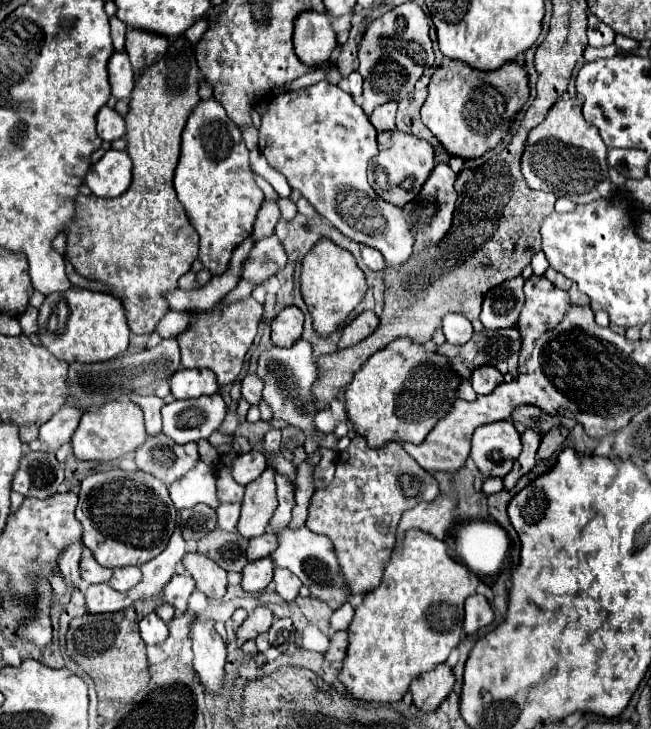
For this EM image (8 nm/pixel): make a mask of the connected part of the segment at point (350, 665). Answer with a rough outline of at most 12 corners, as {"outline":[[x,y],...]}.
{"outline":[[408,530],[340,682],[392,704],[458,646],[478,576]]}

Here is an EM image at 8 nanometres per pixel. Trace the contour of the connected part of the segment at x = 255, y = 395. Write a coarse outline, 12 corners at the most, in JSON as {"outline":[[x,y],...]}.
{"outline":[[256,374],[242,378],[242,398],[260,404],[264,382]]}

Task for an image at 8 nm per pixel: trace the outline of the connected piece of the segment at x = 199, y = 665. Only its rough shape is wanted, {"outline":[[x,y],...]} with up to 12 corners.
{"outline":[[214,620],[190,622],[194,670],[222,690],[226,644]]}

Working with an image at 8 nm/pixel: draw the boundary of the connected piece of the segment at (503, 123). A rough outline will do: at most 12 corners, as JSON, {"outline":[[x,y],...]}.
{"outline":[[448,60],[420,116],[450,156],[508,134],[528,96],[518,62]]}

